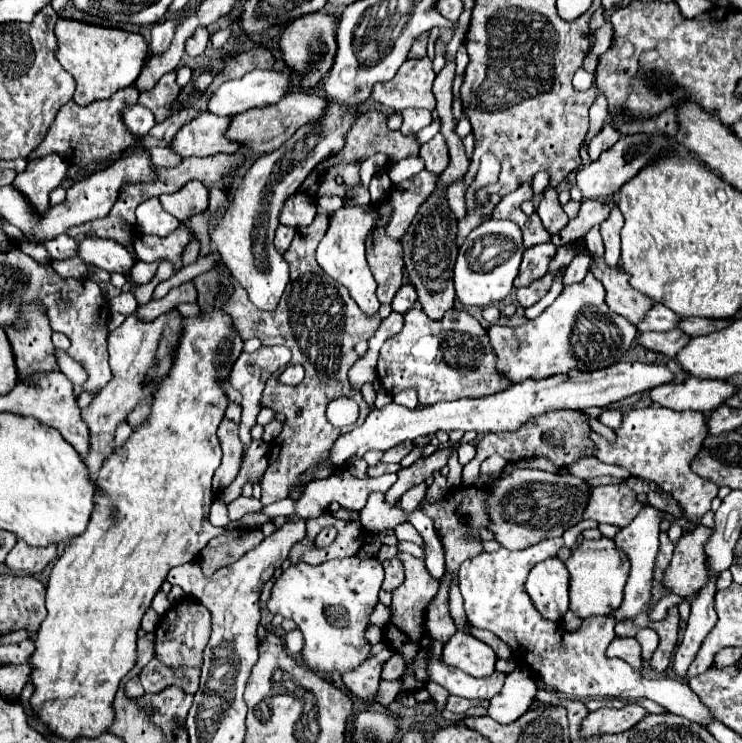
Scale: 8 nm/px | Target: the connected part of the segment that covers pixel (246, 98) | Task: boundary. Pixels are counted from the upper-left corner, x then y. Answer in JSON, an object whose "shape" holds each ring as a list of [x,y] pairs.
{"shape":[[[284,67],[282,71],[260,71],[254,69],[250,73],[246,73],[242,79],[232,79],[232,81],[224,81],[218,89],[212,91],[210,103],[208,103],[208,111],[214,115],[238,115],[244,113],[248,109],[254,107],[266,107],[270,103],[276,103],[278,99],[282,99],[292,87],[292,73],[288,67]]]}

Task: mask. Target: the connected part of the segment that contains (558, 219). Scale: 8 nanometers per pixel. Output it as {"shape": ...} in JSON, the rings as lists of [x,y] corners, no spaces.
{"shape":[[[548,187],[542,193],[542,199],[538,203],[536,213],[540,215],[544,227],[550,235],[556,235],[568,223],[568,215],[562,211],[562,205],[558,201],[558,193],[554,187]]]}

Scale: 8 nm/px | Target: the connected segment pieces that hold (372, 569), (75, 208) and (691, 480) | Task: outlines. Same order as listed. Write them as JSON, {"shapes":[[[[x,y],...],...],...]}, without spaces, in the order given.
{"shapes":[[[[354,555],[346,559],[326,561],[316,567],[298,563],[298,565],[290,565],[288,569],[284,569],[284,573],[276,579],[266,607],[270,609],[270,613],[280,613],[282,617],[298,623],[298,629],[304,633],[304,639],[306,639],[304,649],[302,649],[302,659],[306,661],[308,667],[318,669],[326,673],[328,677],[328,671],[332,669],[336,669],[338,673],[350,671],[368,657],[370,645],[364,639],[364,631],[368,627],[372,609],[378,605],[378,591],[380,591],[382,581],[384,581],[384,569],[378,559],[358,559]]],[[[132,147],[128,149],[128,153],[114,165],[110,165],[108,169],[90,175],[88,179],[78,181],[76,185],[72,185],[66,191],[66,199],[60,205],[52,205],[48,207],[48,211],[40,217],[40,221],[34,225],[30,235],[24,235],[24,239],[28,239],[30,243],[44,243],[50,241],[62,233],[66,233],[70,227],[74,225],[82,225],[86,221],[94,221],[94,219],[102,219],[110,213],[112,205],[116,203],[118,191],[124,183],[140,183],[140,181],[154,181],[154,165],[148,159],[148,155],[144,153],[144,147]]],[[[658,405],[628,409],[622,411],[622,423],[614,429],[614,433],[616,439],[606,441],[602,435],[590,431],[588,437],[594,443],[592,455],[596,459],[600,459],[602,463],[626,467],[634,477],[656,483],[684,507],[684,517],[694,523],[710,511],[712,499],[718,495],[718,487],[690,469],[690,461],[696,457],[704,437],[708,435],[706,417],[700,411],[672,411]]]]}

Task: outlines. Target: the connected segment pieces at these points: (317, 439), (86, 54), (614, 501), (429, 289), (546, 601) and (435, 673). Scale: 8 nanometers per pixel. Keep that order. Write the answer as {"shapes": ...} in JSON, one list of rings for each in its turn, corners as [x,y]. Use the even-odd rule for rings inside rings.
{"shapes":[[[[316,217],[308,227],[300,227],[296,231],[292,245],[284,253],[284,259],[290,265],[290,283],[282,295],[280,305],[274,311],[260,311],[258,307],[254,307],[246,291],[238,283],[234,283],[234,295],[226,303],[226,311],[232,315],[240,337],[260,337],[262,345],[286,345],[292,351],[290,363],[300,363],[306,369],[304,381],[296,387],[282,385],[278,381],[280,373],[274,373],[264,387],[260,407],[268,407],[284,415],[282,433],[270,443],[270,467],[264,473],[260,485],[260,500],[241,495],[228,504],[231,521],[239,520],[246,513],[258,512],[263,505],[286,499],[292,487],[300,485],[300,478],[310,469],[315,470],[313,480],[332,475],[334,470],[330,461],[330,449],[334,445],[334,439],[362,425],[371,411],[362,393],[348,381],[348,371],[360,359],[354,351],[354,345],[360,339],[370,339],[374,335],[380,325],[380,317],[374,315],[372,319],[368,319],[358,309],[346,287],[330,279],[316,263],[314,253],[326,233],[326,227],[328,217]],[[338,397],[350,397],[358,403],[359,417],[356,423],[346,427],[332,427],[332,423],[326,419],[326,405]]],[[[60,19],[56,23],[54,33],[58,39],[58,51],[54,55],[58,63],[76,81],[74,101],[80,107],[86,107],[92,101],[108,99],[118,89],[130,87],[138,79],[148,53],[148,45],[142,35],[120,31],[120,29],[108,29],[108,27],[70,21],[70,19]]],[[[626,483],[602,487],[590,485],[590,503],[586,505],[584,519],[626,527],[640,509],[642,503],[636,501],[636,493]]],[[[436,191],[428,197],[428,201],[420,207],[418,215],[414,217],[410,229],[402,237],[404,245],[404,269],[414,283],[418,291],[418,301],[424,309],[424,313],[438,321],[442,315],[452,309],[454,305],[454,283],[452,283],[452,267],[458,255],[458,245],[456,245],[456,217],[448,209],[446,197],[442,191]]],[[[558,557],[538,563],[526,581],[526,593],[538,613],[550,621],[562,621],[568,611],[568,571]]],[[[432,654],[428,657],[427,672],[432,681],[440,683],[444,689],[448,689],[450,695],[458,695],[464,699],[474,699],[474,701],[484,701],[492,699],[504,685],[506,675],[490,675],[486,679],[476,679],[460,669],[448,667],[442,663],[441,658]]]]}

